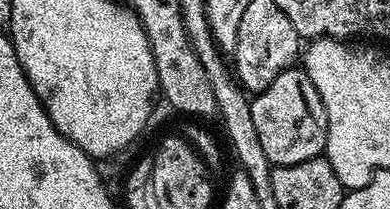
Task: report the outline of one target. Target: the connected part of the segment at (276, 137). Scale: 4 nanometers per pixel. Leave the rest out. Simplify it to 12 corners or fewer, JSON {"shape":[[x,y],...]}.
{"shape":[[289,67],[250,100],[257,150],[292,167],[326,150],[324,101]]}

